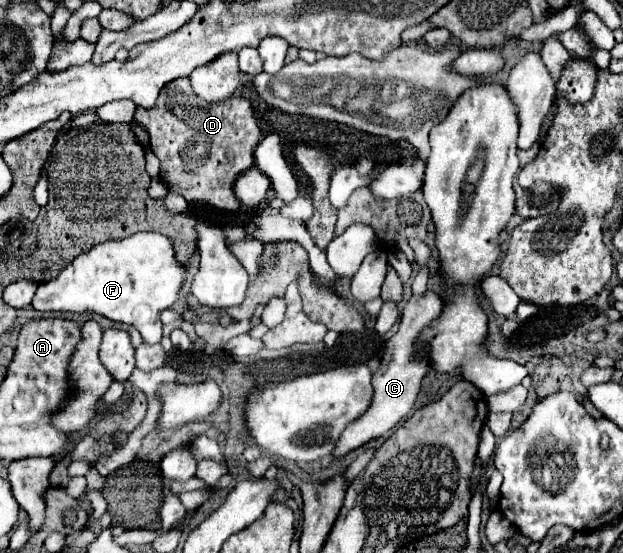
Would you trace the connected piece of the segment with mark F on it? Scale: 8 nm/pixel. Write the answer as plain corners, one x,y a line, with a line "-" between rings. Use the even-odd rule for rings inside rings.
136,232
122,240
108,240
96,244
92,250
74,258
74,262
68,264
54,280
42,282
38,286
36,296
32,300
32,308
40,312
74,312
74,314
96,312
100,316
108,316
108,320
112,322
134,326
140,332
144,344
156,344
162,338
160,314
178,300
178,292
184,278
186,270
180,262
176,262
172,242
166,236
156,232

